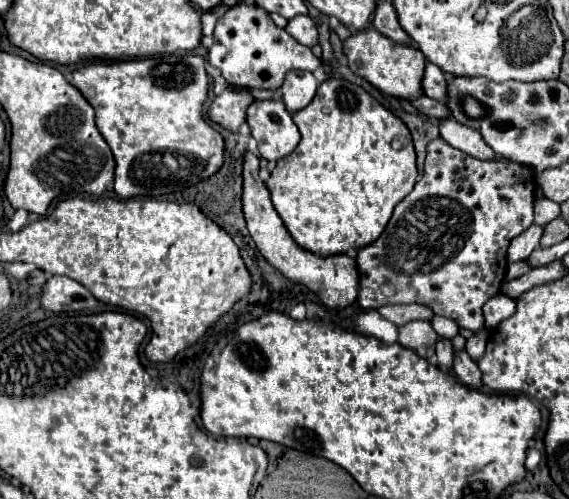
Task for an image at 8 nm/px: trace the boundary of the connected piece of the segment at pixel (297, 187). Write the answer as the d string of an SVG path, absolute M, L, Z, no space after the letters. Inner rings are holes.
M338 78L322 82L314 100L292 118L302 134L302 140L292 154L276 162L266 186L272 194L274 208L284 220L294 242L324 258L370 246L376 236L384 232L394 206L412 192L418 178L416 152L406 124L378 104L364 88Z

